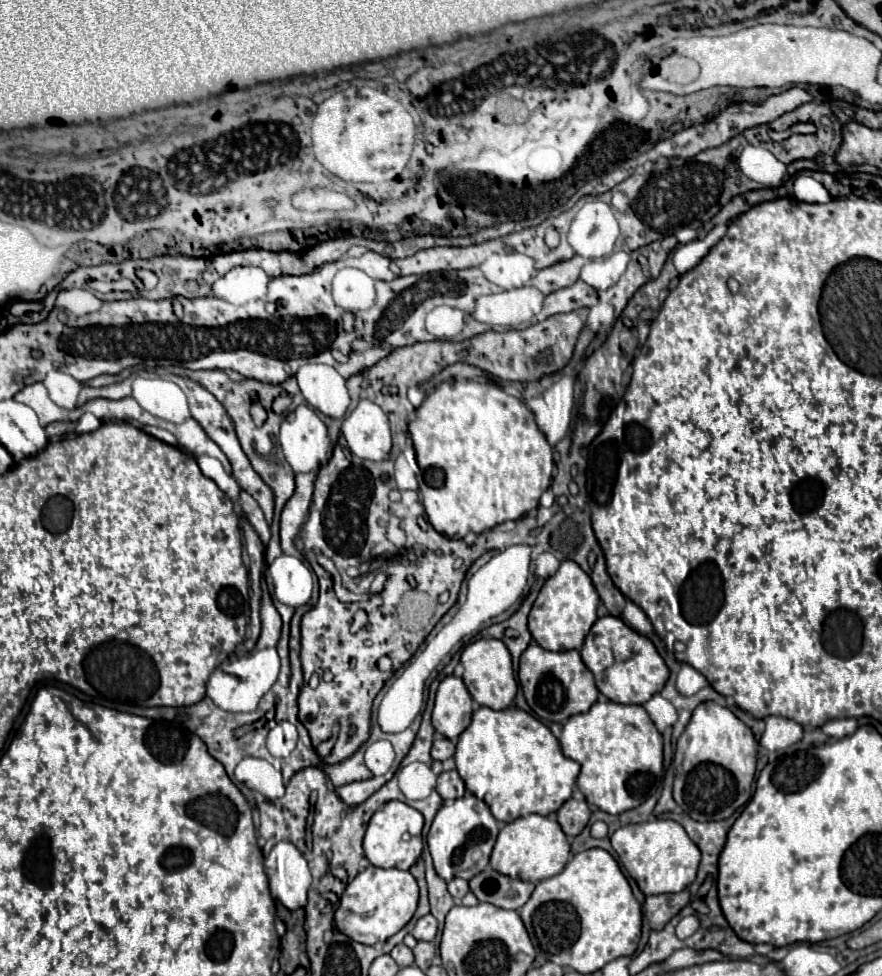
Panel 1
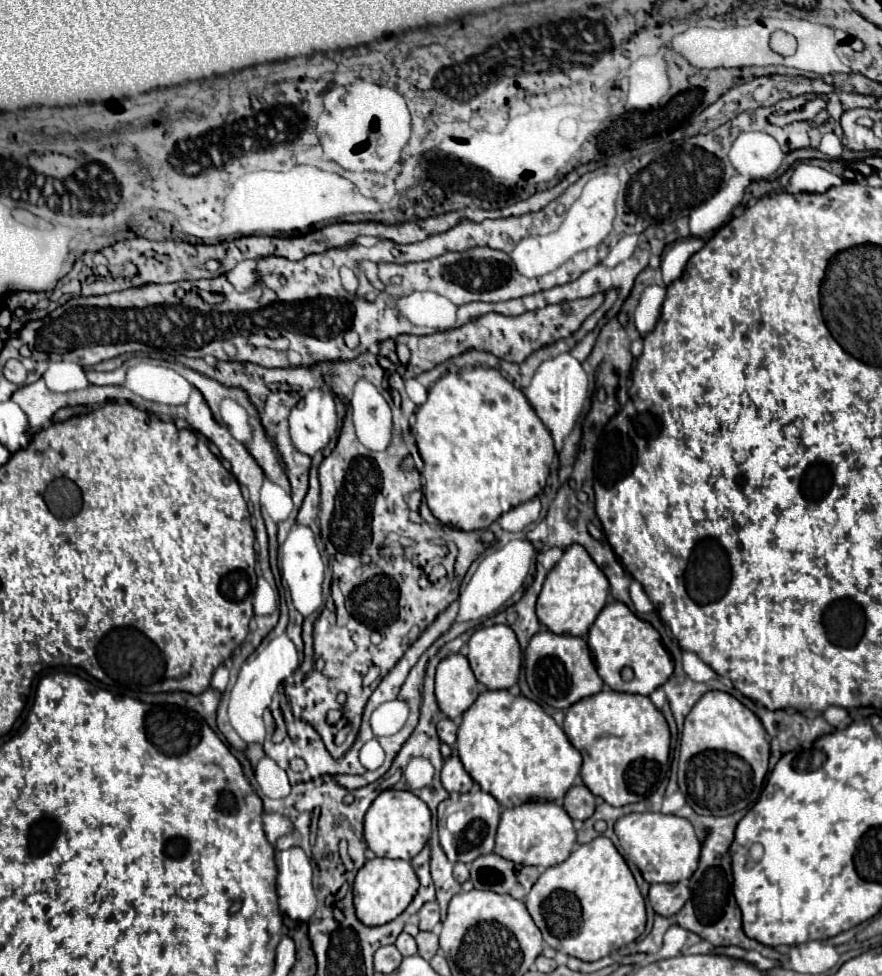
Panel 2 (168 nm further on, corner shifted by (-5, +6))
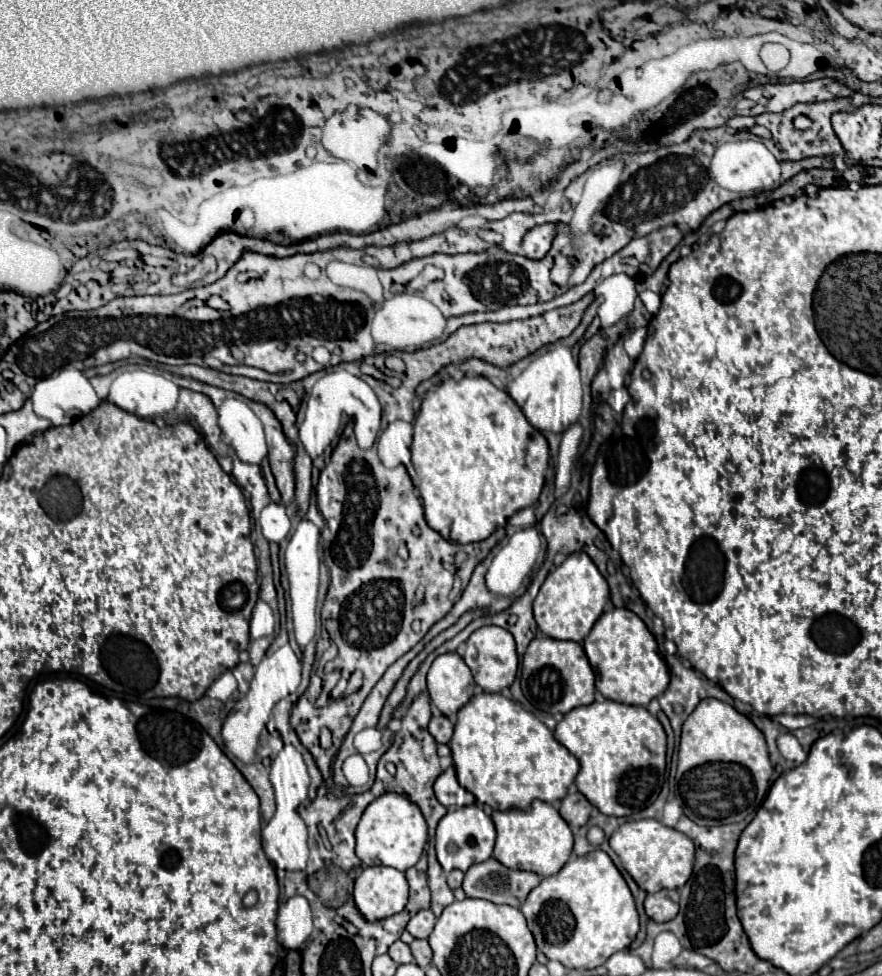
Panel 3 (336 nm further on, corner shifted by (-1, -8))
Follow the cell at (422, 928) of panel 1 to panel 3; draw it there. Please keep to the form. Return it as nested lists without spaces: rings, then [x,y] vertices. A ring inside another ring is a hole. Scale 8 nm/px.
[[[421,909],[407,923],[407,931],[417,939],[427,939],[435,927],[435,921],[437,921],[437,917],[431,913],[431,909]]]

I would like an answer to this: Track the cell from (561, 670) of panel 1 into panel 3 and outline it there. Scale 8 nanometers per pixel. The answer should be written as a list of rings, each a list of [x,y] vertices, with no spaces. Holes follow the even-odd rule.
[[[535,637],[521,663],[521,687],[529,703],[551,715],[565,715],[567,711],[591,705],[595,697],[595,671],[589,665],[589,659],[575,641],[559,641],[551,637]]]

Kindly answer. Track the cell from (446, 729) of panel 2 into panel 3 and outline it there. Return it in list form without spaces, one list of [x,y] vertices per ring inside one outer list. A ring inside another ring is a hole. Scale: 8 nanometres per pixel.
[[[445,715],[433,717],[429,721],[429,731],[431,731],[431,735],[435,737],[437,743],[449,743],[449,739],[453,735],[453,721]]]

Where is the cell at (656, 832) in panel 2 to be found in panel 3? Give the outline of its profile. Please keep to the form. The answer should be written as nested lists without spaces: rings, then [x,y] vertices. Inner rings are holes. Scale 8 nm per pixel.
[[[639,819],[623,823],[611,837],[611,849],[619,855],[625,871],[635,879],[635,883],[647,893],[657,893],[661,889],[679,889],[693,873],[695,845],[693,841],[679,833],[677,829],[665,827],[657,819]]]

